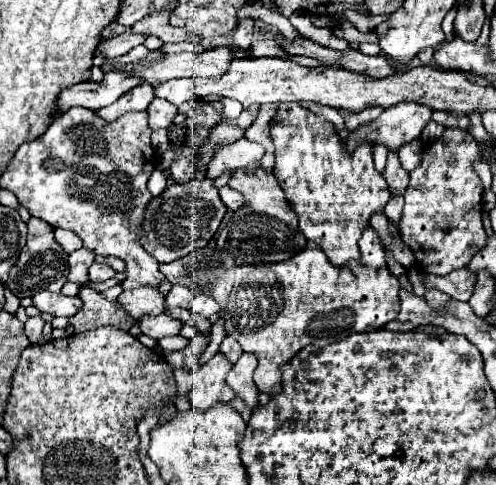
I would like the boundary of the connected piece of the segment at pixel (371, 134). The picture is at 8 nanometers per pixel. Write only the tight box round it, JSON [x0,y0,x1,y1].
[346,102,432,150]

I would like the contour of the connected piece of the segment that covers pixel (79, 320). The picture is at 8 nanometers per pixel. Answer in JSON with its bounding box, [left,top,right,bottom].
[68,286,136,332]

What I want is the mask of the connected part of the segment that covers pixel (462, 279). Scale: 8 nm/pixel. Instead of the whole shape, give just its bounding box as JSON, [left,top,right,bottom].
[424,270,476,302]

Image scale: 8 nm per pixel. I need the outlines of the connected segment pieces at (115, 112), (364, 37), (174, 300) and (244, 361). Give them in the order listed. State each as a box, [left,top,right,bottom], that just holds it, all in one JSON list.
[[98,82,154,122],[334,24,378,46],[166,284,190,308],[226,352,258,408]]

